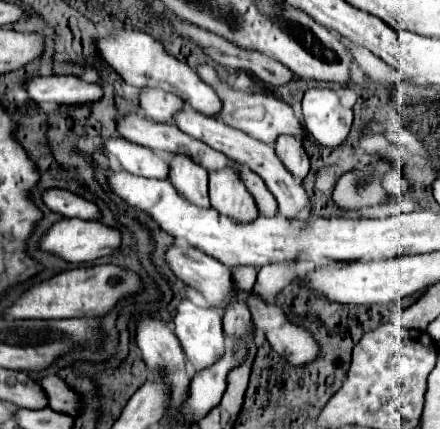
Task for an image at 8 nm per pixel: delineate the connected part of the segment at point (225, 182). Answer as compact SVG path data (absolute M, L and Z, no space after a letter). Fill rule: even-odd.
M236 168L212 170L208 172L208 178L210 204L216 206L220 214L226 214L238 222L250 222L258 216L256 202L252 194L248 194L248 188L244 186L244 180Z

